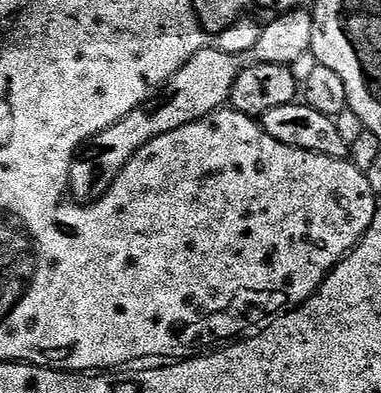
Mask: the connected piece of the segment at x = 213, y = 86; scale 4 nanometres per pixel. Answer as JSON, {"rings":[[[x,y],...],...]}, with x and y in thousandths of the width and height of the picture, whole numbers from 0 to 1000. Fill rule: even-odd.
{"rings":[[[567,120],[525,125],[391,254],[365,272],[341,277],[291,323],[260,331],[247,349],[236,349],[202,382],[181,427],[181,486],[194,511],[210,511],[215,522],[241,522],[291,478],[302,453],[331,438],[336,410],[386,364],[449,333],[470,333],[470,323],[491,323],[522,303],[562,295],[577,280],[570,275],[598,260],[617,221],[617,201],[638,173],[633,153],[625,137],[598,135]]]}

